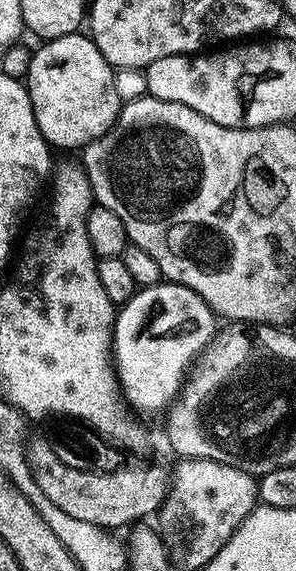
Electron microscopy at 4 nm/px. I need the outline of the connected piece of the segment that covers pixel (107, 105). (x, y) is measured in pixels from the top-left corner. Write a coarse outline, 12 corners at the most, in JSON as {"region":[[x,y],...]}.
{"region":[[88,34],[40,44],[23,82],[46,143],[84,149],[123,106]]}

